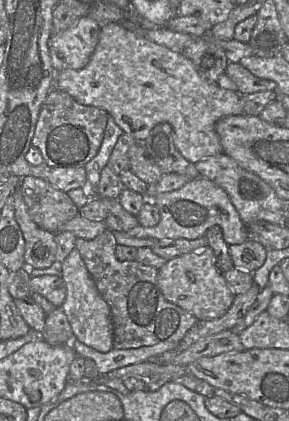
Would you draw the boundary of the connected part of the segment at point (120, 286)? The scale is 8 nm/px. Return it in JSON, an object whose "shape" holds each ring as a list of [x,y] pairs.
{"shape":[[[110,230],[94,239],[77,238],[79,251],[95,285],[111,312],[115,349],[135,349],[160,342],[180,342],[197,323],[197,318],[167,301],[158,284],[158,269],[136,260],[120,261],[116,257],[117,241]]]}

